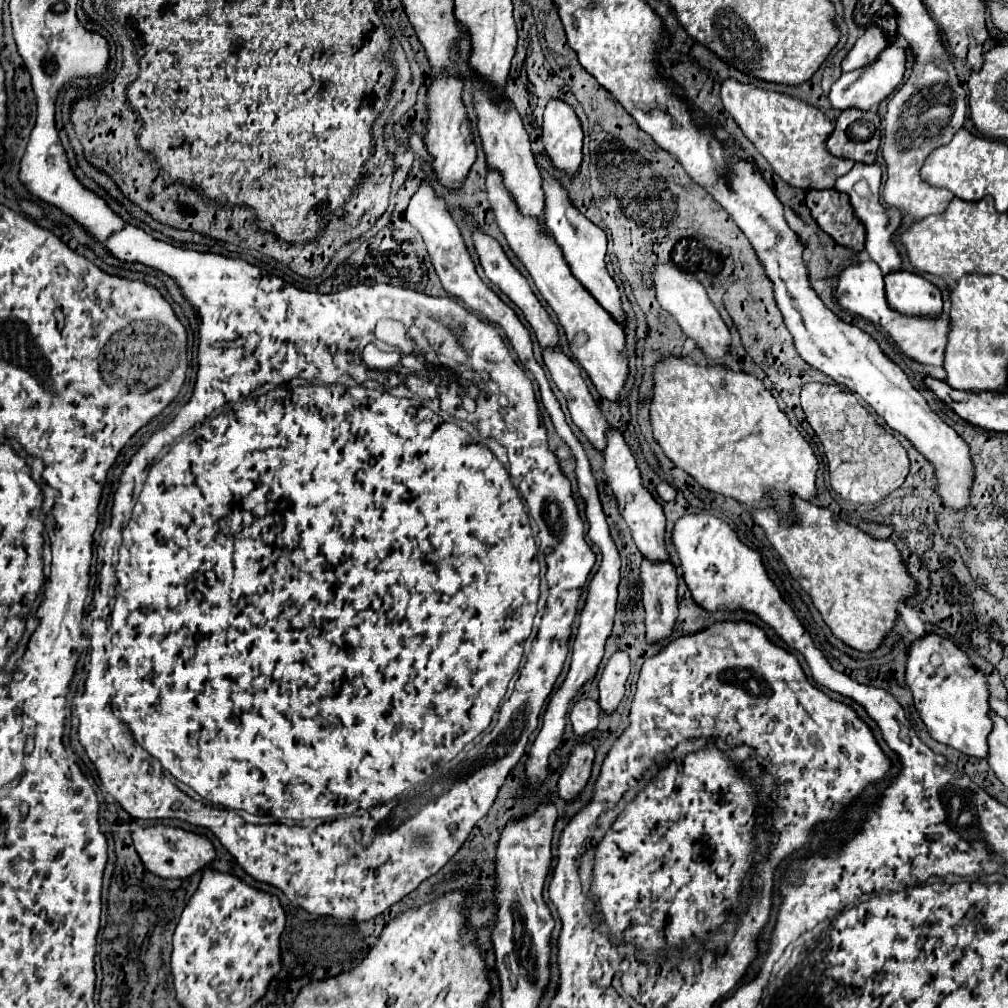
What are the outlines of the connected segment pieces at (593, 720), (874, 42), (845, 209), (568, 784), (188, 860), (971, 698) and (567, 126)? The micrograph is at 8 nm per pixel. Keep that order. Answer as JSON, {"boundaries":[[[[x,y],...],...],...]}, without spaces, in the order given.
{"boundaries":[[[[590,700],[576,702],[572,712],[570,712],[570,720],[572,720],[576,736],[584,736],[584,734],[596,730],[596,726],[600,722],[600,706],[598,706],[598,702],[590,702]]],[[[868,26],[862,36],[856,40],[854,48],[848,52],[848,56],[842,62],[844,72],[852,72],[858,68],[868,66],[870,62],[876,60],[876,56],[888,46],[890,42],[886,40],[886,34],[878,26]]],[[[808,190],[806,206],[810,208],[818,226],[830,234],[838,244],[856,252],[864,250],[866,230],[854,216],[854,208],[846,194],[832,190]]],[[[578,744],[568,760],[564,774],[558,780],[558,796],[566,802],[574,802],[588,784],[594,762],[594,748],[590,744]]],[[[170,826],[134,828],[132,842],[134,842],[134,848],[136,848],[142,864],[146,866],[146,870],[164,880],[190,878],[198,870],[208,868],[216,856],[214,846],[206,836],[198,836],[198,834],[186,832],[182,828],[170,828]]],[[[926,634],[924,638],[918,638],[908,654],[906,684],[914,694],[914,706],[920,718],[936,742],[952,746],[966,756],[988,756],[986,738],[992,728],[988,682],[956,644],[938,634]]],[[[548,102],[544,110],[542,142],[552,166],[574,178],[582,164],[582,126],[566,102]]]]}

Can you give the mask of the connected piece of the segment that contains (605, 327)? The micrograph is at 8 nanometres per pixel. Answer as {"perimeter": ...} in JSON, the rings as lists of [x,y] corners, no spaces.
{"perimeter":[[[488,170],[486,190],[488,190],[488,200],[492,204],[492,210],[496,214],[498,226],[504,232],[504,236],[510,244],[510,250],[526,266],[538,292],[544,296],[548,306],[554,310],[558,322],[562,324],[562,328],[566,332],[572,356],[586,370],[586,374],[592,380],[592,384],[596,386],[598,394],[606,400],[618,402],[620,392],[622,392],[628,372],[630,372],[626,334],[624,334],[622,326],[618,326],[618,322],[614,322],[610,318],[610,314],[594,300],[594,296],[590,296],[590,292],[586,292],[586,288],[582,288],[582,284],[572,276],[570,266],[566,264],[558,244],[552,238],[542,236],[538,230],[538,224],[532,218],[526,218],[518,212],[518,208],[514,206],[514,200],[510,200],[510,194],[502,188],[502,178],[498,172]]]}

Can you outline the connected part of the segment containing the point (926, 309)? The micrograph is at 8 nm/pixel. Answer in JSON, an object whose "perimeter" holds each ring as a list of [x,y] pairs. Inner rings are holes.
{"perimeter":[[[898,270],[888,272],[884,280],[886,280],[888,302],[900,314],[934,316],[942,312],[942,294],[926,278],[906,270]]]}

